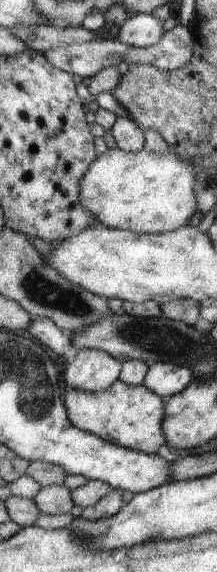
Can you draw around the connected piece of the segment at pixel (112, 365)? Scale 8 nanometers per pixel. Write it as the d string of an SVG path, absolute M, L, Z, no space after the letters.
M81 348L69 357L64 381L76 390L99 393L120 379L124 363L101 350Z

